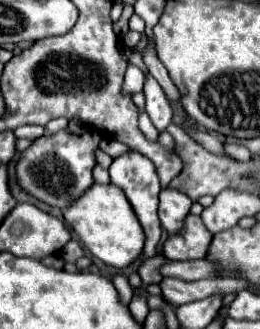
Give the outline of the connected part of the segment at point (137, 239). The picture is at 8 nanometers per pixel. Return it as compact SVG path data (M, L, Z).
M94 183L70 209L64 211L64 219L78 233L84 247L106 265L124 269L144 253L144 229L136 219L136 213L128 207L126 195L112 183Z

